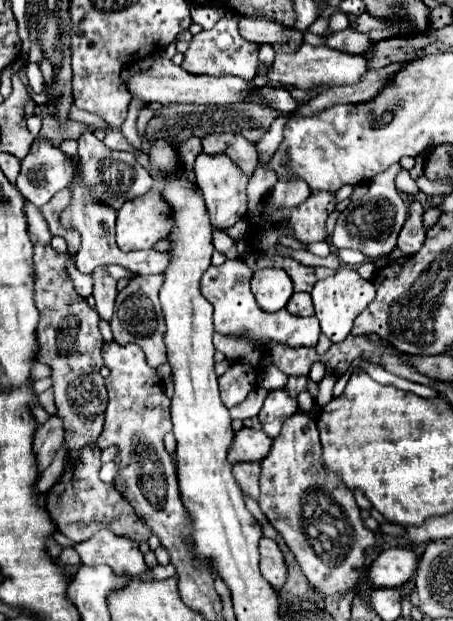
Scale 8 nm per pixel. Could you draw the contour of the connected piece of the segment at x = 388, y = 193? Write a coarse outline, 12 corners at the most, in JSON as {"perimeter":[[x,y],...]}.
{"perimeter":[[395,164],[331,234],[335,248],[387,256],[407,218]]}

